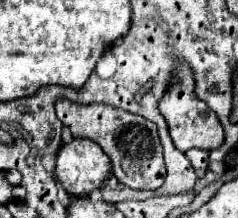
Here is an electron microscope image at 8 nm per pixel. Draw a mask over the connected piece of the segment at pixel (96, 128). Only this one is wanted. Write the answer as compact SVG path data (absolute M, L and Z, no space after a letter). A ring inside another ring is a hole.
M68 99L56 101L56 115L70 129L72 137L90 139L102 147L102 151L112 161L114 177L118 177L122 185L128 185L130 189L152 189L152 191L162 187L166 179L166 167L156 123L110 105L100 103L80 105Z

